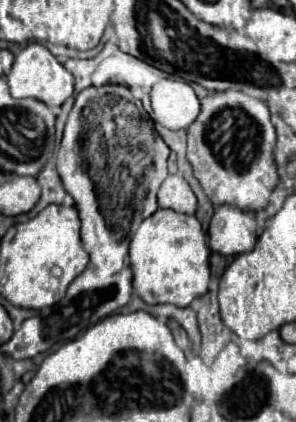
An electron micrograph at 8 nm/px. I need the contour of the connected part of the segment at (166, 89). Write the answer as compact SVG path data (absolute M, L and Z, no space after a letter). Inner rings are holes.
M160 80L150 92L150 100L156 122L168 130L188 128L200 112L198 96L184 80Z

